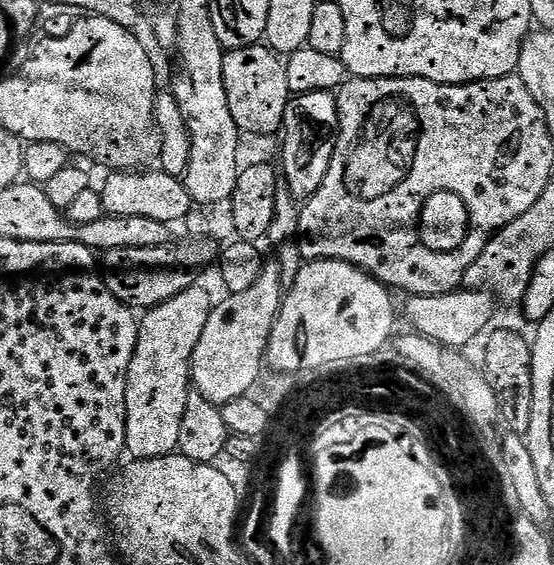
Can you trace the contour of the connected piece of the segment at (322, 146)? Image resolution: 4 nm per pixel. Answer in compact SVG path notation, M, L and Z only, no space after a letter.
M303 92L295 95L286 108L280 139L282 139L281 175L295 199L299 202L305 202L316 194L316 190L320 190L320 186L328 174L328 166L332 166L332 158L338 145L337 95L334 92Z

